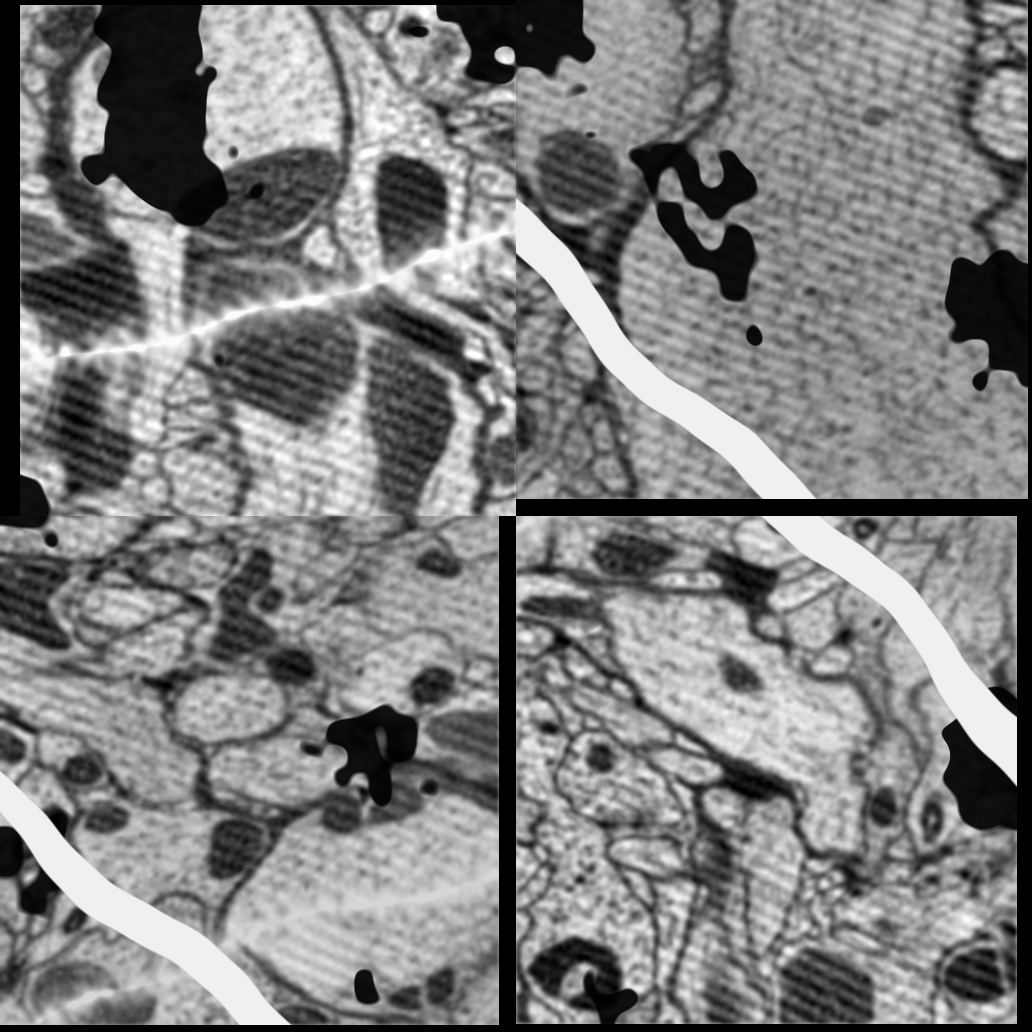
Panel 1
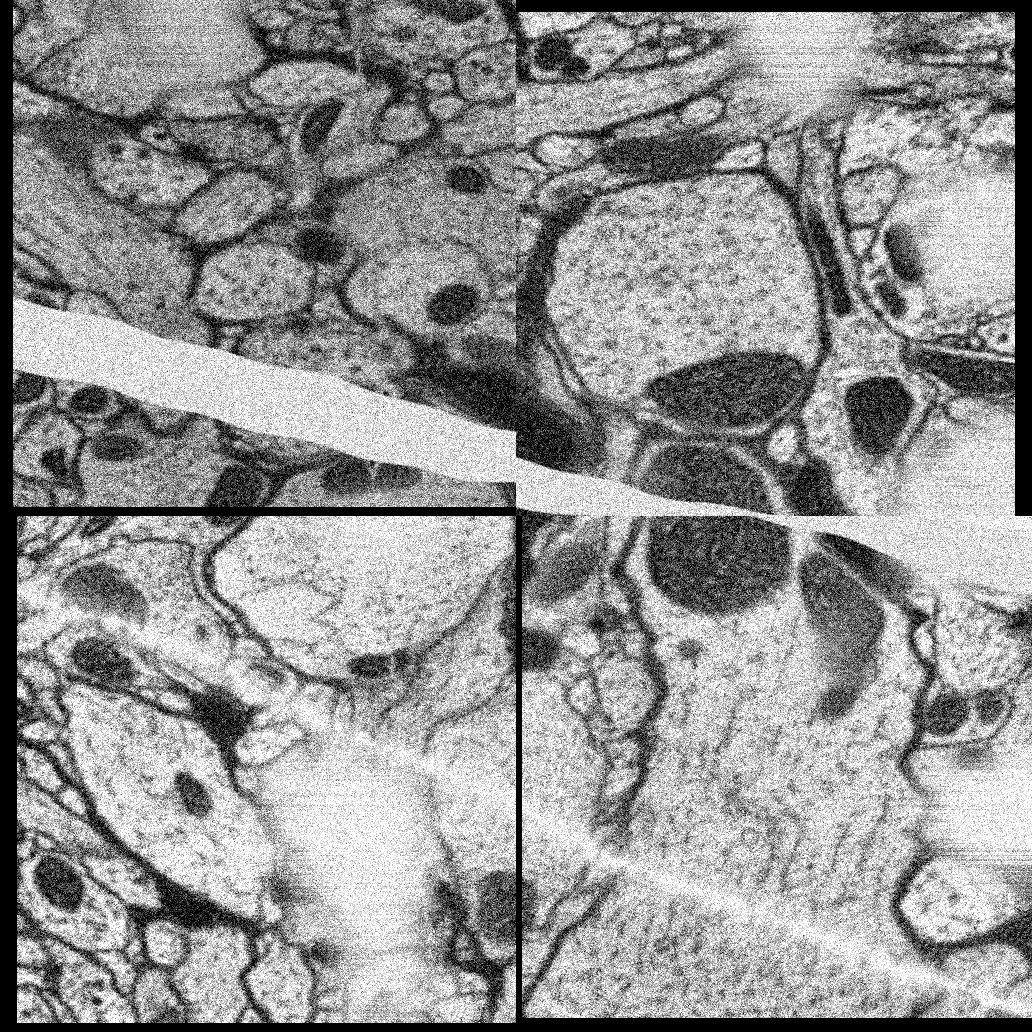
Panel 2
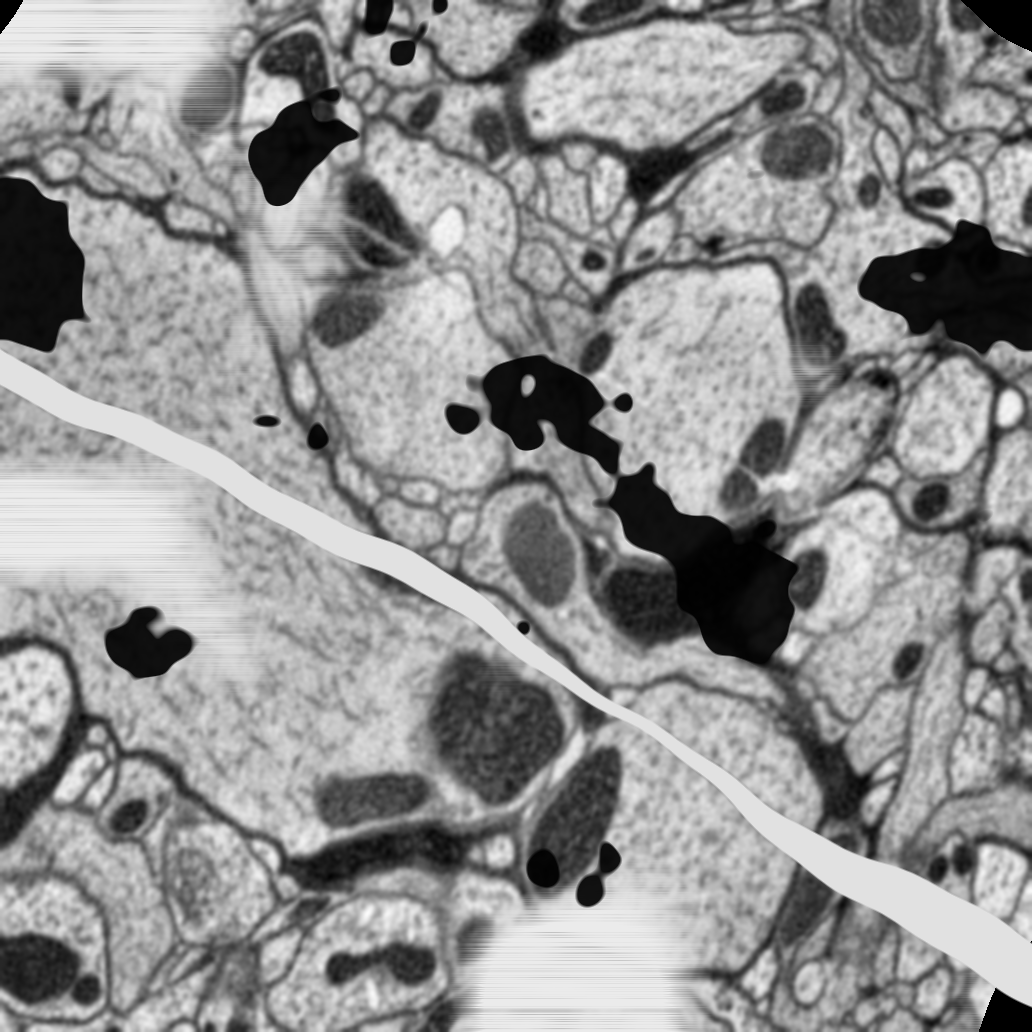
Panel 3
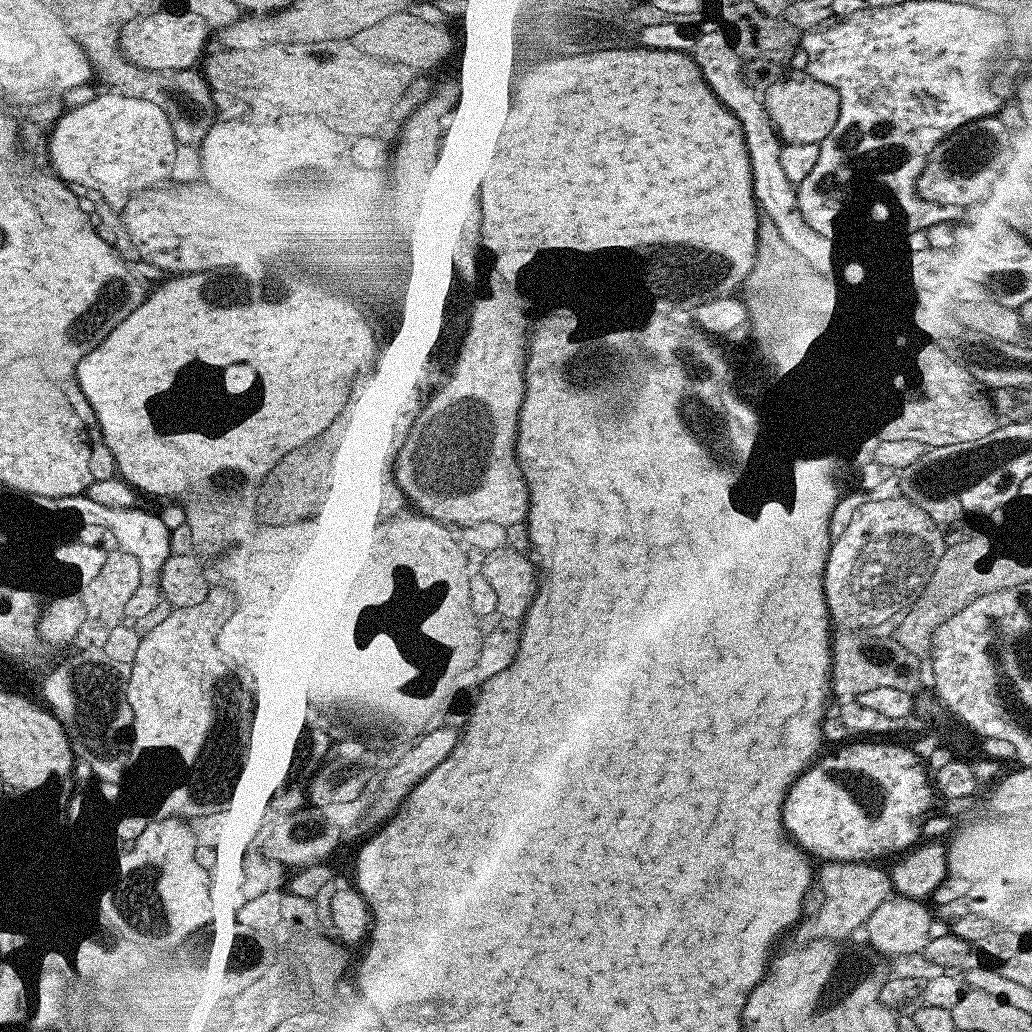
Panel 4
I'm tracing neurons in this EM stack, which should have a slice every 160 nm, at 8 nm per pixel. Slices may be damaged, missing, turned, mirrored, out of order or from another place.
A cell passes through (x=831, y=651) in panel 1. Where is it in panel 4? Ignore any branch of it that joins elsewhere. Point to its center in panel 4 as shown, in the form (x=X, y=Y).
(x=122, y=643)

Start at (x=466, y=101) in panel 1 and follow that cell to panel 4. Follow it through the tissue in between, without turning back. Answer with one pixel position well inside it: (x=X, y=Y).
(x=1001, y=259)

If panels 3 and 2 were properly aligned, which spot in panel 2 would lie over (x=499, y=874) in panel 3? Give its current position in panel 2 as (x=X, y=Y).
(x=804, y=416)

